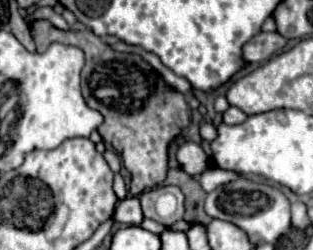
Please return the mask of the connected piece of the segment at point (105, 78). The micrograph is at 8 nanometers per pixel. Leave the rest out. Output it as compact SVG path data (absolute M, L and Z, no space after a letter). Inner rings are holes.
M39 19L31 23L31 35L39 53L43 53L43 49L47 49L53 41L83 49L85 67L81 75L81 91L87 105L105 117L97 131L103 141L123 157L123 165L133 177L129 187L131 195L139 197L143 191L159 187L167 175L167 147L171 139L189 125L189 107L185 97L169 91L161 75L139 55L117 53L91 31L59 31L49 21ZM163 93L167 95L167 105L163 105Z

